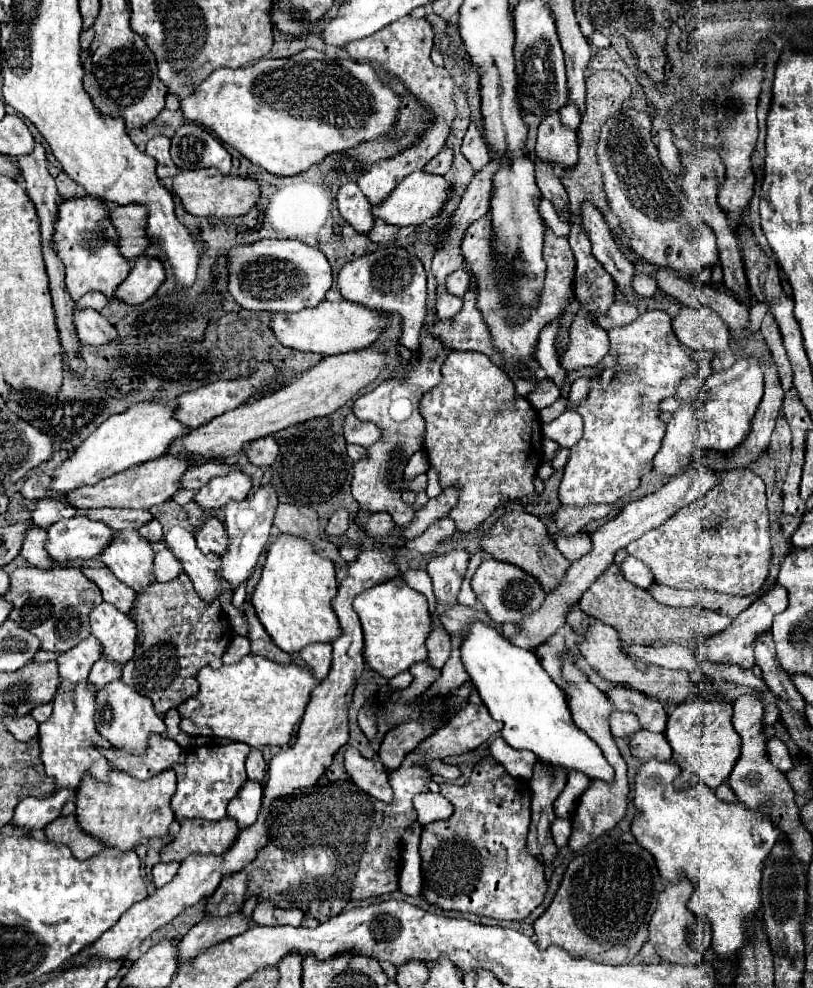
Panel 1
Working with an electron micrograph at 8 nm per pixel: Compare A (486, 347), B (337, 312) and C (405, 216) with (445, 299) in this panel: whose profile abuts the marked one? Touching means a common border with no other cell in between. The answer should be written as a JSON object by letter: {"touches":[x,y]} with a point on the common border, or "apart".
{"A":{"touches":[456,313]},"B":"apart","C":"apart"}

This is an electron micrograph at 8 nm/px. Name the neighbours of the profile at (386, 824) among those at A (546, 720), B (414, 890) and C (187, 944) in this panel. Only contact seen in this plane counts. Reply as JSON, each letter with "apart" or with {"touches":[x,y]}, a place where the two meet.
{"A":{"touches":[493,718]},"B":{"touches":[403,851]},"C":{"touches":[223,916]}}

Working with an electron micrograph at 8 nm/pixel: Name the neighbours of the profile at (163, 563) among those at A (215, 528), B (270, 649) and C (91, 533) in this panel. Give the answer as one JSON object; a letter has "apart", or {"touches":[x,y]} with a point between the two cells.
{"A":"apart","B":"apart","C":"apart"}

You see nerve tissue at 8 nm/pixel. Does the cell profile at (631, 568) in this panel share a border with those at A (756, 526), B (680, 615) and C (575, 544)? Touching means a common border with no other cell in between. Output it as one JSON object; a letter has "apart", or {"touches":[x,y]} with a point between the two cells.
{"A":{"touches":[644,564]},"B":{"touches":[630,582]},"C":"apart"}

